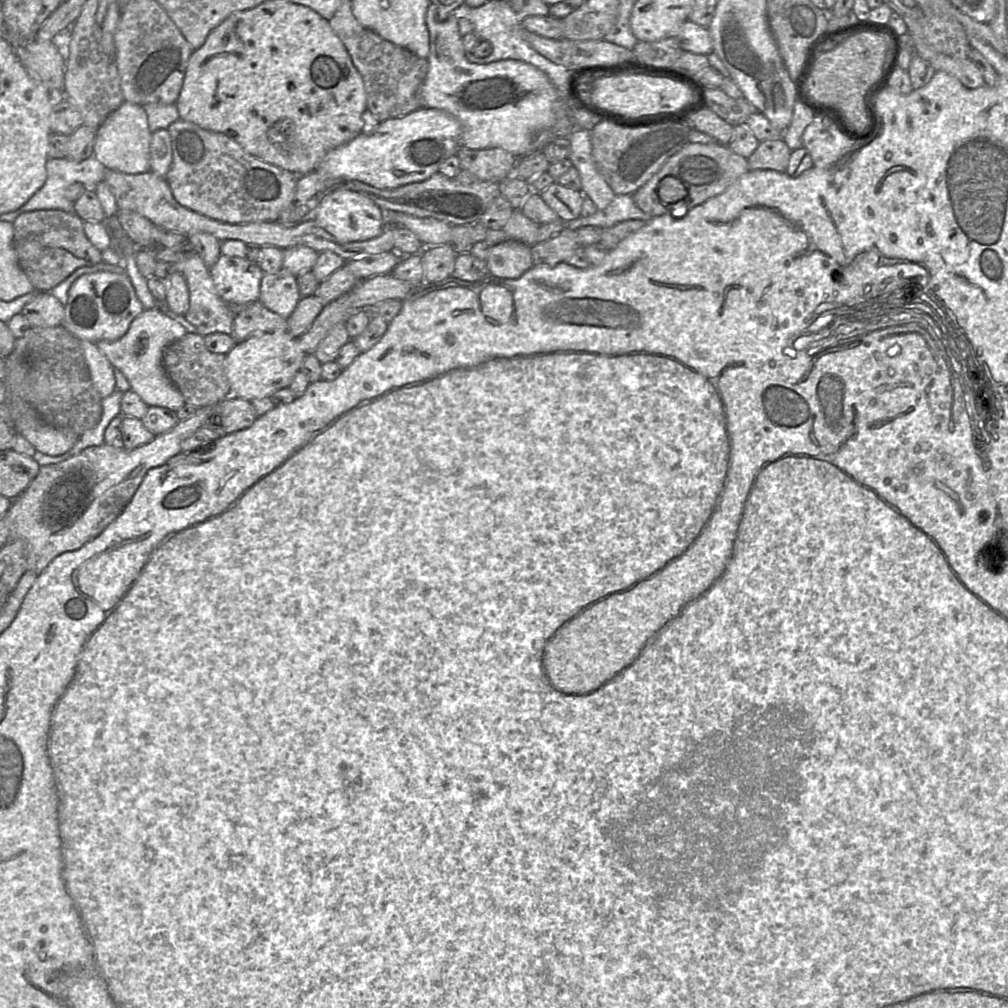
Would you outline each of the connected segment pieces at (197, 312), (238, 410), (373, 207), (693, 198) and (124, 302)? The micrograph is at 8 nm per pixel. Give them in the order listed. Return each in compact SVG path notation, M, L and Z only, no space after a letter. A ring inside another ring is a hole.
M147 248L153 250L155 258L157 261L165 261L171 265L171 270L180 272L186 280L188 291L189 291L189 308L183 317L194 327L194 331L186 328L188 332L193 332L205 336L206 334L221 332L226 334L231 334L234 317L236 315L237 309L242 306L234 306L223 301L217 294L213 281L210 275L209 268L206 266L204 261L200 258L198 254L176 254L170 249L158 249L158 248Z
M227 397L213 406L212 415L203 427L223 436L251 426L257 418L251 401Z
M335 189L320 201L313 219L341 242L364 241L381 235L386 227L382 209L367 195L350 189Z
M688 143L678 153L671 156L661 169L655 173L632 196L635 204L651 217L670 215L673 218L682 218L688 211L707 200L722 194L742 175L749 170L746 158L734 153L727 145ZM666 176L679 179L687 190L687 196L673 204L664 204L658 196L658 185Z
M125 272L88 273L76 279L69 288L61 325L79 340L93 343L117 340L125 334L132 320L143 310L144 307Z

